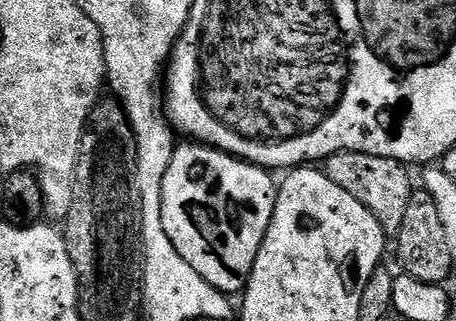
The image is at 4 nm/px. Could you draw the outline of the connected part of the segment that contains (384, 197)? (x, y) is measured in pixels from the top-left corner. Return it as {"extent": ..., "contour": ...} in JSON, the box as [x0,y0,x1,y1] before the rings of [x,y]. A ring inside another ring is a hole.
{"extent":[322,151,414,237],"contour":[[[339,151],[323,160],[322,170],[334,185],[346,189],[350,197],[358,197],[374,217],[382,225],[385,236],[395,237],[402,229],[402,217],[406,213],[406,205],[414,190],[412,179],[408,176],[409,168],[390,157],[374,157],[370,153],[357,151]]]}

